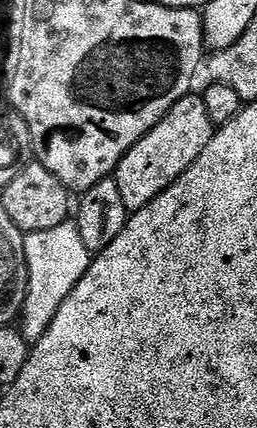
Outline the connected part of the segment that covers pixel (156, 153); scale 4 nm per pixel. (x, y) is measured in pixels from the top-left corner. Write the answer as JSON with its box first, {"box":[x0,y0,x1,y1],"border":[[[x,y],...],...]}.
{"box":[113,95,217,211],"border":[[[188,95],[182,97],[143,138],[121,159],[113,174],[117,187],[121,190],[121,200],[129,211],[143,209],[157,195],[161,195],[174,183],[179,181],[191,164],[209,147],[217,127],[205,111],[202,96]]]}

